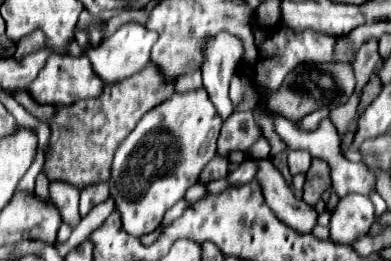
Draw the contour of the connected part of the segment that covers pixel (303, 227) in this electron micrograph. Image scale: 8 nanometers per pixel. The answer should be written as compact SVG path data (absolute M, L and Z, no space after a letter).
M256 159L256 161L260 161L260 169L256 171L256 181L260 181L260 187L262 187L266 205L274 211L274 215L280 221L284 221L286 225L290 225L292 229L296 229L300 233L310 233L314 229L314 225L316 225L316 211L314 211L314 207L310 207L302 199L296 199L294 197L292 189L288 187L288 183L282 177L282 173L274 167L274 163L270 159Z

